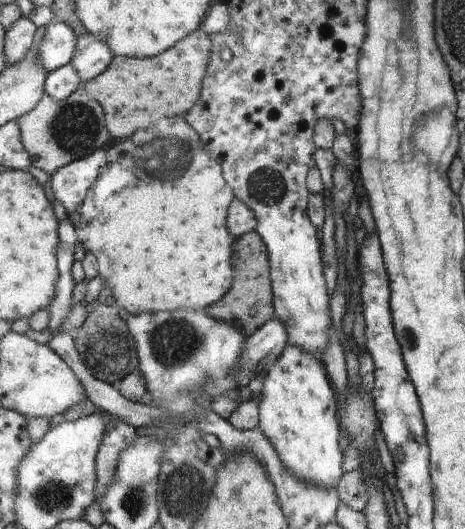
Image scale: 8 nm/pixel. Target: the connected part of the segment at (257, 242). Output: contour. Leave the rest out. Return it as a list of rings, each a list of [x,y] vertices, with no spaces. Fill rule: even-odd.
[[[255,231],[235,238],[233,262],[236,266],[235,285],[222,300],[216,301],[216,305],[211,305],[207,309],[215,319],[232,325],[234,329],[239,329],[247,337],[262,328],[267,321],[275,318],[275,294],[272,293],[270,255],[266,255],[266,246],[266,242]]]

